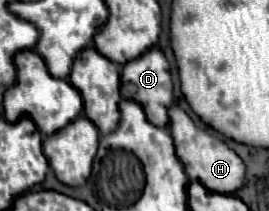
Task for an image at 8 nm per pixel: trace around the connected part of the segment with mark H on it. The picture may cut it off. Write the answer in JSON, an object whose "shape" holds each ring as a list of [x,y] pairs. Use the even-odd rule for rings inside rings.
{"shape":[[[177,104],[171,106],[169,132],[175,140],[175,152],[179,154],[179,160],[183,162],[189,180],[203,182],[203,186],[207,186],[207,190],[219,192],[219,194],[235,194],[235,190],[243,188],[243,184],[245,184],[245,162],[223,140],[215,138],[213,134],[209,134],[203,128],[197,128],[195,122],[189,118],[189,114],[183,108],[179,108]]]}

